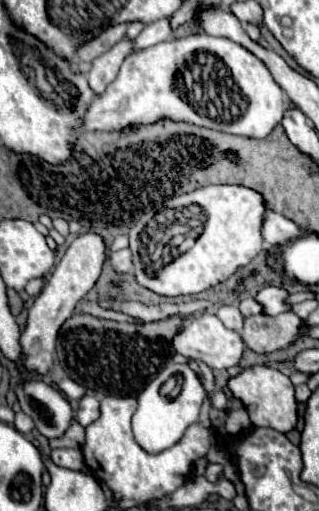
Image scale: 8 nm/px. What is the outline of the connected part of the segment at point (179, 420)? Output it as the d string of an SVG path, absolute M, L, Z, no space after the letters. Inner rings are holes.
M171 363L139 395L139 407L137 407L137 413L133 415L133 433L135 433L137 443L149 453L159 453L163 449L169 449L183 437L185 429L199 419L203 399L205 399L205 389L203 389L201 377L189 365L173 365ZM173 375L181 375L183 385L181 385L181 393L175 399L169 399L169 397L161 395L159 389Z

